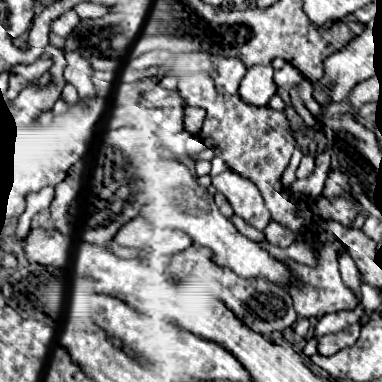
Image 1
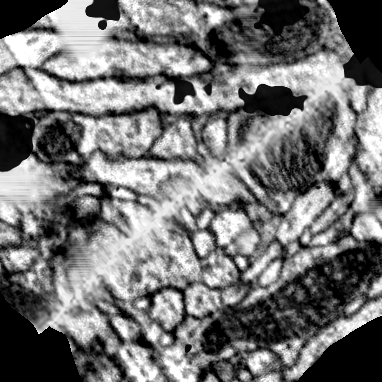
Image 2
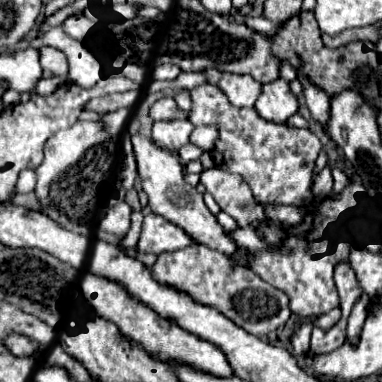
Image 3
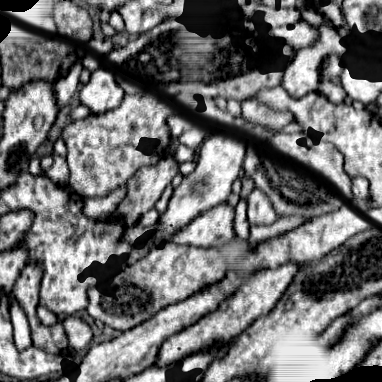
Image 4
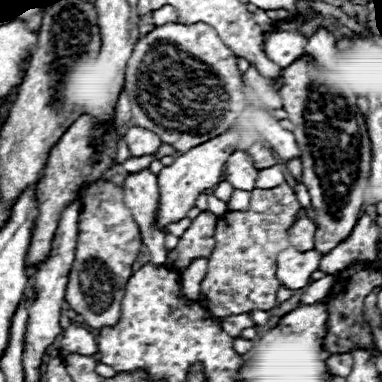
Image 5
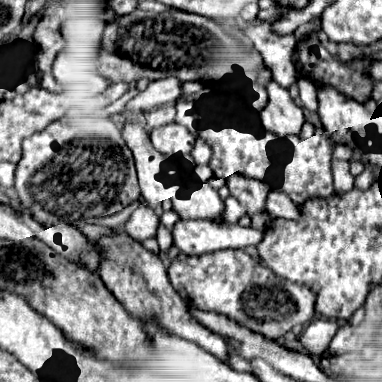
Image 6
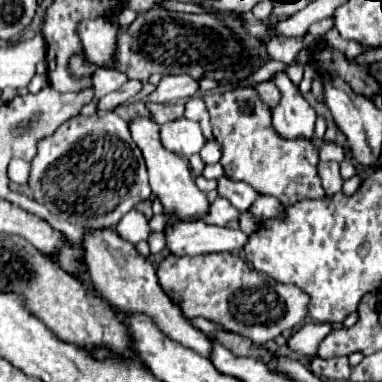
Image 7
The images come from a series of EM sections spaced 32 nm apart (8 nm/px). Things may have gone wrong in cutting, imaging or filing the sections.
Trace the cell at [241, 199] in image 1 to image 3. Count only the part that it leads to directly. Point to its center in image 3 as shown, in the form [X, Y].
[234, 196]

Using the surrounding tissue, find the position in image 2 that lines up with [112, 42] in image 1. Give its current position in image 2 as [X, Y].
[353, 267]

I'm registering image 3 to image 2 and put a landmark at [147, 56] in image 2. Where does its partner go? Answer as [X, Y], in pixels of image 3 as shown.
[131, 322]

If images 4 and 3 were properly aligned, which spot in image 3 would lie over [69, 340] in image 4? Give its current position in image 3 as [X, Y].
[308, 343]

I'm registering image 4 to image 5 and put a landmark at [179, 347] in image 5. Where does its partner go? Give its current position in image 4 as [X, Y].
[49, 230]

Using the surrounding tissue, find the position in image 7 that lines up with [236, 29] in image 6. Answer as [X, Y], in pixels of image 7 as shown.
[247, 26]

